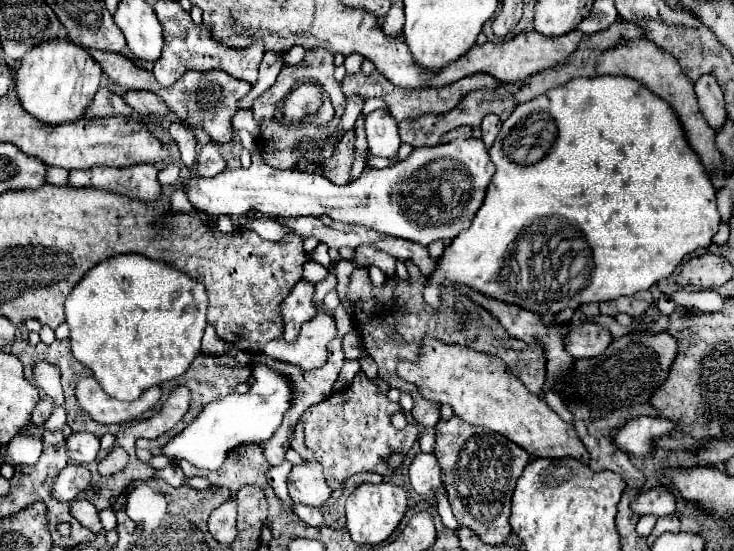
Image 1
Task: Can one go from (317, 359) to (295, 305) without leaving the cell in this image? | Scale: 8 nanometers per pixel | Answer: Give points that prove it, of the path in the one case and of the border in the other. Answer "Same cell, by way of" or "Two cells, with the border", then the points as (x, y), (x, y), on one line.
Two cells, with the border (282, 339), (288, 343), (297, 341), (302, 325), (311, 320), (311, 318), (314, 318), (318, 312)

